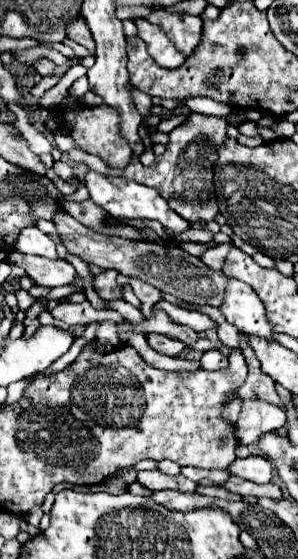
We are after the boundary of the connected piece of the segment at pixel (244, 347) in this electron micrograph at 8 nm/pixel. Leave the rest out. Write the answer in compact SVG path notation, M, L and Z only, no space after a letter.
M239 332L239 347L248 366L248 376L245 383L235 391L235 395L239 399L265 399L275 405L281 405L275 389L276 383L270 376L262 373L259 359L251 350L247 336L243 332Z

